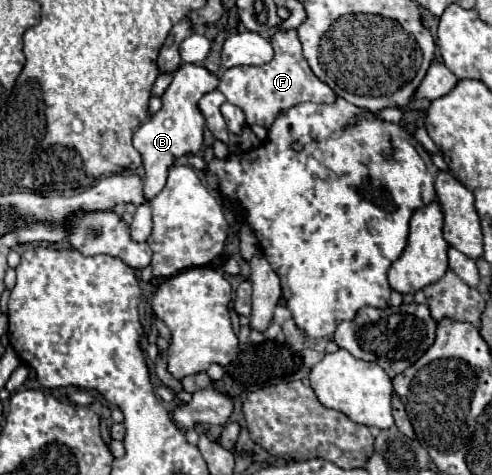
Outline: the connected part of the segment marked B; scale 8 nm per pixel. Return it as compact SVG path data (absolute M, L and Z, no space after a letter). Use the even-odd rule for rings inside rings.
M183 63L175 71L171 85L167 87L167 91L161 97L163 99L161 111L151 115L151 119L133 133L133 145L143 157L143 169L145 169L143 193L145 193L147 201L151 201L165 187L167 171L173 167L173 163L177 159L181 159L183 155L189 155L189 153L199 153L199 149L203 145L205 119L203 119L201 111L197 109L197 101L213 89L217 89L217 77L213 73L209 73L201 65Z

